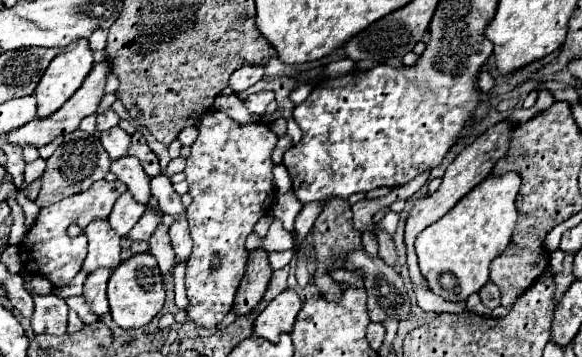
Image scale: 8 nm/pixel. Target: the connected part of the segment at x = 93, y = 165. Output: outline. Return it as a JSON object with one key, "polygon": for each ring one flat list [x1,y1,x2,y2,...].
{"polygon":[[79,129,65,135,61,147,57,147,57,151,47,159,47,169,41,177,43,187,41,187,41,193,35,203,39,207,47,207,47,205,53,205,65,197,87,191,95,181,103,179,109,173,109,165,111,165,111,159,107,155,107,151,103,149,101,141,97,139,97,135,89,135]]}

